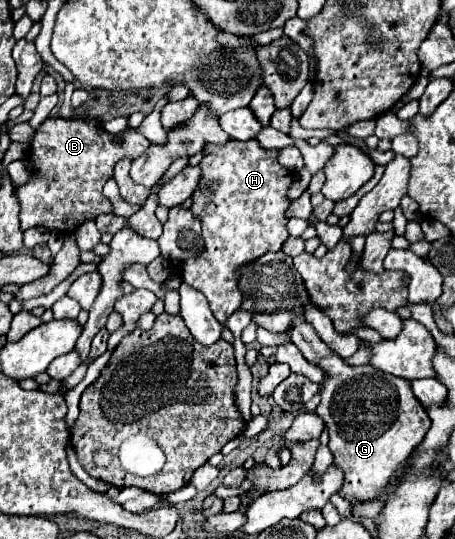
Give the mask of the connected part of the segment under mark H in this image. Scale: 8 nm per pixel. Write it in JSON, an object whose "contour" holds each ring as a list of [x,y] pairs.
{"contour":[[[256,140],[206,144],[200,170],[200,186],[192,194],[190,212],[202,224],[206,250],[194,260],[196,268],[192,268],[192,260],[188,260],[186,266],[182,264],[182,280],[206,296],[218,322],[226,322],[242,302],[234,270],[266,252],[280,250],[288,238],[286,210],[292,204],[288,190],[294,182],[294,174],[278,162],[278,150],[266,150]]]}

